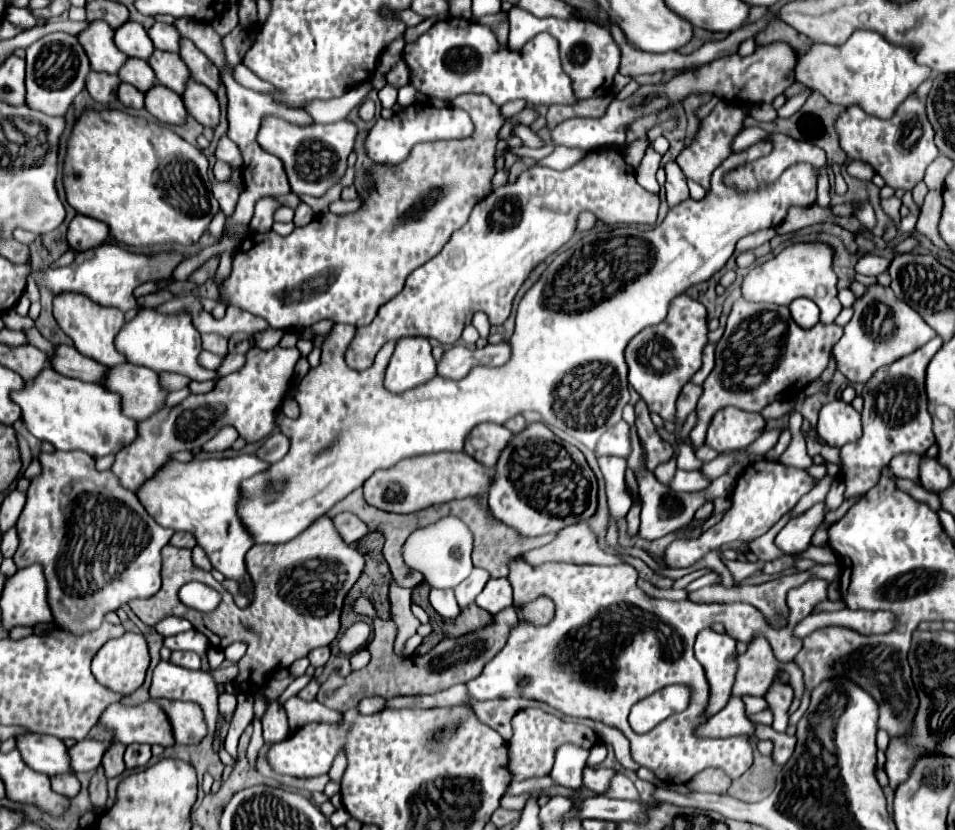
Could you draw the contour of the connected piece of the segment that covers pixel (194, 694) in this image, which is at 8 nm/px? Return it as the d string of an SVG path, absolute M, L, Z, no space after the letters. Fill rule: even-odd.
M159 661L153 669L151 697L153 699L179 699L179 701L195 701L203 707L207 735L215 731L217 719L217 685L213 677L205 671L189 671L173 665L171 661Z

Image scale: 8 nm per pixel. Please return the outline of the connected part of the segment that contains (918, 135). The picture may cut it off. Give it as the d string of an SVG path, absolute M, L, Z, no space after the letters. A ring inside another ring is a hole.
M911 93L889 119L871 117L859 105L851 105L839 113L835 125L841 149L851 159L869 163L893 189L913 189L915 183L923 179L927 165L939 155L933 141L935 133L925 113L925 101L919 99L917 93Z

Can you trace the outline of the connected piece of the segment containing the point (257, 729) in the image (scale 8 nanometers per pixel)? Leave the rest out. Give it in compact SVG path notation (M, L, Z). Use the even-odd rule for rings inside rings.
M253 719L253 734L247 749L247 758L251 765L256 765L256 758L259 749L264 744L264 739L262 735L262 724L260 719Z

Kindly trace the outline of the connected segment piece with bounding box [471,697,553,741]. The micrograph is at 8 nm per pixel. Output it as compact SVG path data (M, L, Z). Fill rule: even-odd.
M509 697L509 699L491 699L491 701L473 701L471 703L477 717L495 729L505 741L511 739L511 717L525 707L541 707L545 711L553 709L545 703L525 699L525 697Z

